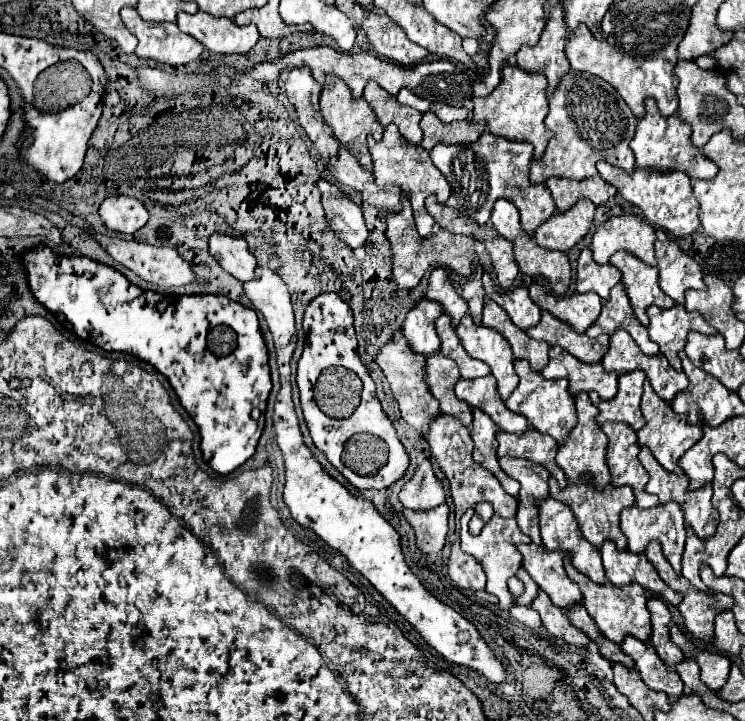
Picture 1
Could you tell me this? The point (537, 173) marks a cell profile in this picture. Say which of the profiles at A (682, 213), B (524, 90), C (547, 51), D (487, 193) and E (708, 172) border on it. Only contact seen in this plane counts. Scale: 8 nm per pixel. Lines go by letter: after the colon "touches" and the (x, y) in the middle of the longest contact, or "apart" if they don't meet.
A: touches (614, 165)
B: touches (547, 128)
C: touches (558, 80)
D: touches (529, 174)
E: touches (630, 146)

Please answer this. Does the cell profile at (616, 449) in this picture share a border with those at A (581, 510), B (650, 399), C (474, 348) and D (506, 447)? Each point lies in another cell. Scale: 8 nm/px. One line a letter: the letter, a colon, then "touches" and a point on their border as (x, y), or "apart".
A: touches (626, 485)
B: touches (637, 440)
C: apart
D: apart

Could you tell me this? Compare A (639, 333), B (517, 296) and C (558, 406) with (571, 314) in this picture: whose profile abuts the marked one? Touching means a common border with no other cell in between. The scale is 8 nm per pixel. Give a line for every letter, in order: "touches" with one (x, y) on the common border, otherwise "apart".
A: touches (596, 318)
B: touches (532, 298)
C: apart

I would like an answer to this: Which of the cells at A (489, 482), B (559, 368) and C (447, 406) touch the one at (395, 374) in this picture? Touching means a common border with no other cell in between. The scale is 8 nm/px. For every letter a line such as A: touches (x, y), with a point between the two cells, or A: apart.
A: touches (432, 420)
B: apart
C: touches (428, 386)

